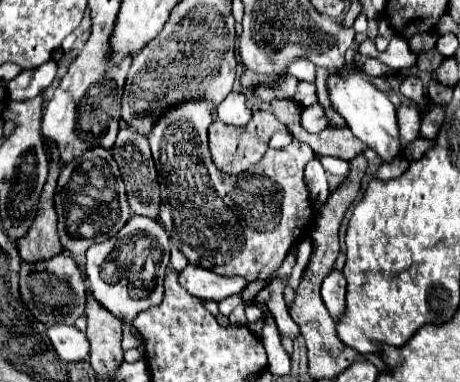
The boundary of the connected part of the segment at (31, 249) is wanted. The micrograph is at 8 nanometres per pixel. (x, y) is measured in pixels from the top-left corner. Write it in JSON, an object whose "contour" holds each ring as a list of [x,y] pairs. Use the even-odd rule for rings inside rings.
{"contour":[[[59,153],[51,155],[49,177],[47,177],[43,193],[39,197],[37,217],[35,217],[31,229],[27,231],[27,235],[23,235],[17,241],[21,259],[25,263],[51,259],[63,251],[63,247],[59,243],[59,235],[57,235],[57,213],[53,207],[53,193],[57,187],[57,177],[59,177]]]}

